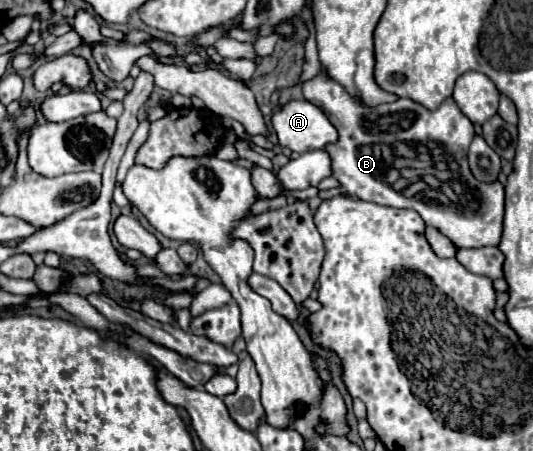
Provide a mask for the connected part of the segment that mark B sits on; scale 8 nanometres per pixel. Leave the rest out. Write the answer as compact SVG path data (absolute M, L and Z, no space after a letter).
M323 68L315 78L303 82L301 88L303 96L315 104L339 132L337 142L325 146L327 154L331 156L331 176L339 182L339 188L321 190L321 200L345 194L393 208L411 208L425 220L427 226L443 232L457 248L481 248L499 244L505 209L503 186L499 180L493 184L479 182L471 174L471 168L467 166L467 148L475 132L471 120L459 110L453 98L447 98L435 112L407 98L399 98L391 104L363 106L363 102L359 102L359 98L351 98L351 94L347 94L339 82L331 82L331 78L327 78L327 70Z

